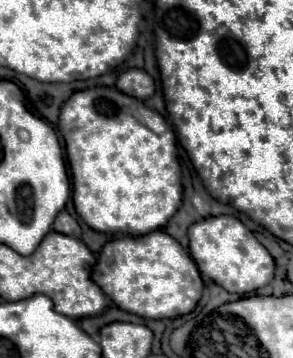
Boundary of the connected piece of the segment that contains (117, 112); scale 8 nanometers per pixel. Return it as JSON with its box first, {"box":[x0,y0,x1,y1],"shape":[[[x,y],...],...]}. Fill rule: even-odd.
{"box":[60,87,182,237],"shape":[[[114,87],[76,91],[60,109],[60,133],[66,141],[66,155],[72,171],[72,199],[76,213],[86,225],[100,233],[122,233],[142,237],[164,229],[182,203],[180,165],[176,159],[176,135],[166,119],[134,97],[124,97]]]}

